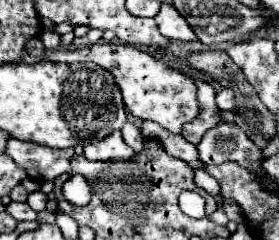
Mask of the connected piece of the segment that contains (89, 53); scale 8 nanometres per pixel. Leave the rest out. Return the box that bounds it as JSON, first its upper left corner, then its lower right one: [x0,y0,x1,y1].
[25,36,199,134]

